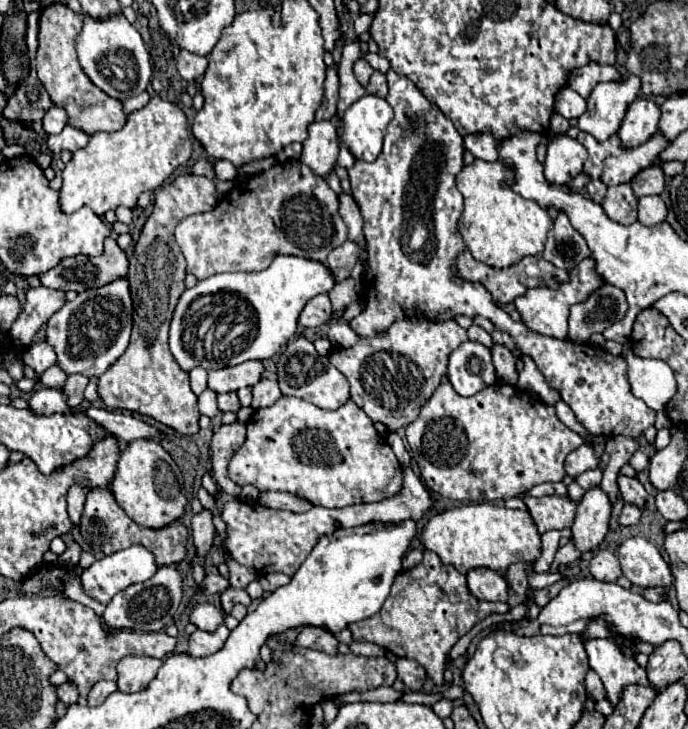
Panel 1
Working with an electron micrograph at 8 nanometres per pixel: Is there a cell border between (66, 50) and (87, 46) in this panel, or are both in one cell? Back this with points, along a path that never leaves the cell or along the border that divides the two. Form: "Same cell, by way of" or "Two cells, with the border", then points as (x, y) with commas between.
Two cells, with the border (85, 16), (82, 31), (76, 38), (77, 53), (82, 70), (90, 78), (91, 83), (95, 84), (95, 87), (100, 88), (108, 96), (122, 102)

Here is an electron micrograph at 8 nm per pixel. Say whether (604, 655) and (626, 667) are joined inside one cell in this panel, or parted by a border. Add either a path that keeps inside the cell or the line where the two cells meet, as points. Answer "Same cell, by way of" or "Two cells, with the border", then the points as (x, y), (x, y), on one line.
Same cell, by way of (615, 665)

